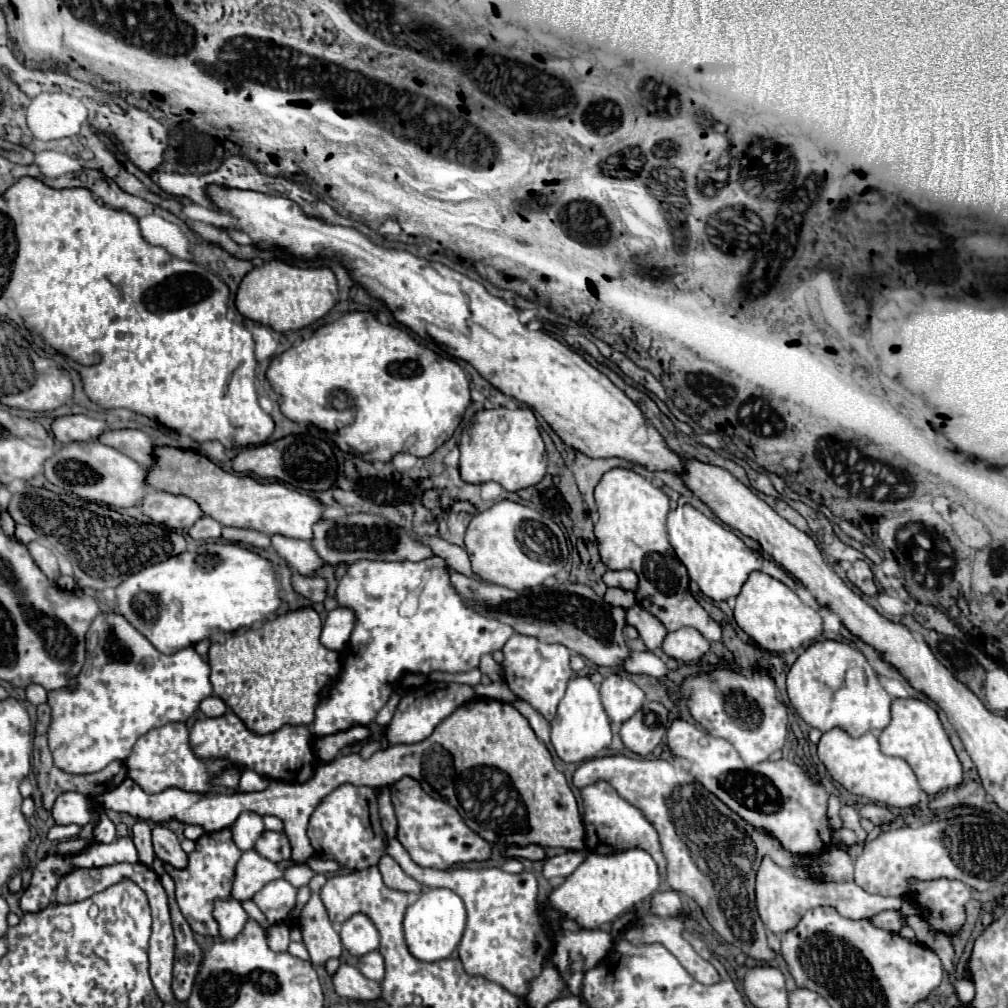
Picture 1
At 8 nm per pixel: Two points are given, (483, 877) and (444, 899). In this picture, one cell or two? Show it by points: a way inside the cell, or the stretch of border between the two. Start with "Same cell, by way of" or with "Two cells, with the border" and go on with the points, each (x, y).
Two cells, with the border (424, 888), (449, 888), (458, 894), (462, 902), (464, 902), (467, 922), (455, 954)

